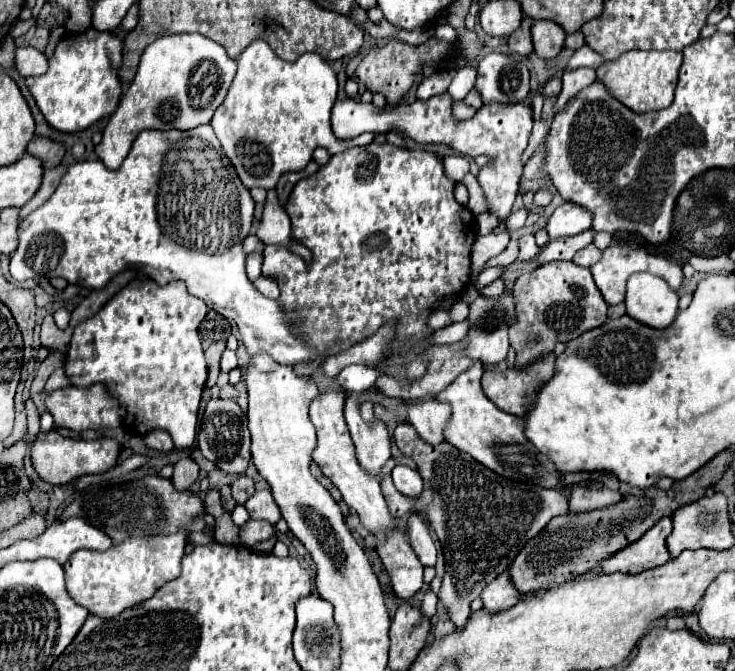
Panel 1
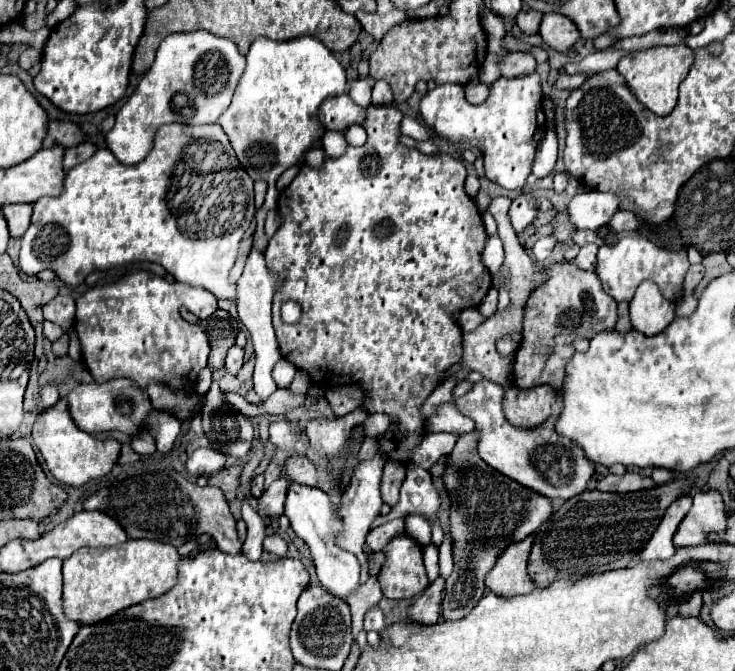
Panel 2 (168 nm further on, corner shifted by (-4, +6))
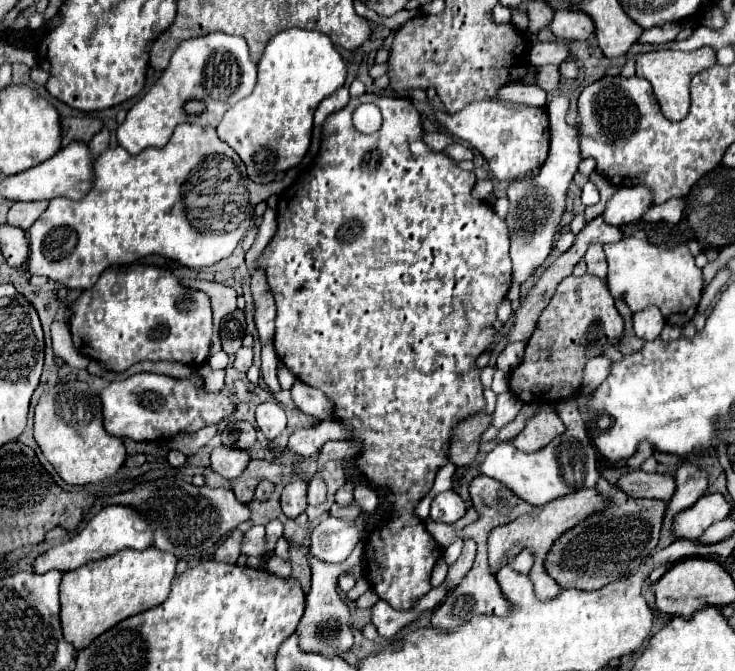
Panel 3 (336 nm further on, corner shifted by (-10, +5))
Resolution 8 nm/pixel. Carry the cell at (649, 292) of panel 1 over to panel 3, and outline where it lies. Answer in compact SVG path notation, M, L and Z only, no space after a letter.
M650 306L634 314L634 332L642 340L656 340L664 328L666 320L656 306Z

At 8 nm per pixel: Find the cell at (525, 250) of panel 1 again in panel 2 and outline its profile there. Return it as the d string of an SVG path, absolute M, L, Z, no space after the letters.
M552 235L538 239L538 241L536 241L536 245L532 247L534 259L536 259L536 261L542 265L542 263L548 259L548 255L550 255L550 251L552 251L552 247L554 247L554 245L556 245L556 239L554 239Z

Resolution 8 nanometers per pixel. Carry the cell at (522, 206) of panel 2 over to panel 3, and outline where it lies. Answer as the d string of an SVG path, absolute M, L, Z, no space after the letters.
M562 94L554 96L548 102L548 116L550 116L548 158L536 174L512 180L506 190L506 196L510 202L506 226L508 226L508 234L510 234L512 280L516 284L524 284L544 264L544 260L552 252L556 232L560 228L560 220L566 210L566 192L568 192L568 186L582 162L580 130L578 130L578 126L570 126L564 122L566 108L568 108L568 100Z

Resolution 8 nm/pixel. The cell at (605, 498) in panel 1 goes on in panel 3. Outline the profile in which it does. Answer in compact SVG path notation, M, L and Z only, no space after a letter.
M632 470L618 480L618 488L634 498L654 498L670 502L676 492L676 482L670 474L648 474L644 470Z

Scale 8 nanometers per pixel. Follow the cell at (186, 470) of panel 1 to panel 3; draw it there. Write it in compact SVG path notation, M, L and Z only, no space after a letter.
M218 446L214 452L212 452L212 464L210 468L214 472L218 472L220 476L224 478L238 478L248 462L250 462L250 454L248 450L240 450L240 448L226 448L226 446Z

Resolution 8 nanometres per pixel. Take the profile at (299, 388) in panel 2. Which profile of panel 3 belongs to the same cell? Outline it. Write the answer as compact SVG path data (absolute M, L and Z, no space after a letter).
M273 345L264 346L261 352L261 374L267 388L276 393L280 391L281 387L276 378L277 365L279 363L278 355Z

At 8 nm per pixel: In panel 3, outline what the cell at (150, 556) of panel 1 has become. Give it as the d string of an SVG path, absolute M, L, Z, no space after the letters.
M146 548L142 552L120 550L116 556L104 558L104 562L88 562L70 574L64 574L60 584L60 624L66 642L72 644L74 650L84 650L94 638L98 638L98 634L110 630L118 622L162 604L170 594L170 586L176 576L176 562L174 554L166 554L158 548Z

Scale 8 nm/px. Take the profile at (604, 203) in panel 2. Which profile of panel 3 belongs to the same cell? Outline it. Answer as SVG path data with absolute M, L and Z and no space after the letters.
M630 186L620 188L606 204L604 218L608 224L622 226L630 222L638 222L648 208L652 206L652 192L646 186Z

